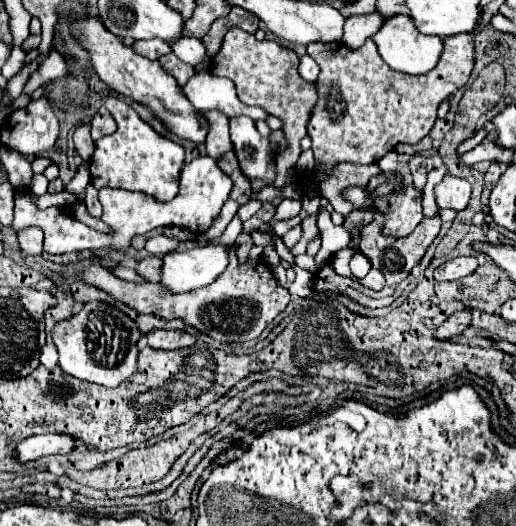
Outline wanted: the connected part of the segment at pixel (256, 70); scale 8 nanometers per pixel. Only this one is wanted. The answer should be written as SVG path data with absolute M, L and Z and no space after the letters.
M234 27L226 33L220 51L210 61L210 73L218 77L228 77L236 85L236 93L244 105L260 105L270 115L276 115L284 123L286 133L286 149L276 155L276 177L272 181L274 189L286 187L286 173L296 165L302 149L300 139L306 135L306 123L310 119L310 111L316 103L316 85L306 83L298 75L298 55L278 45L276 41L256 41L254 35Z

